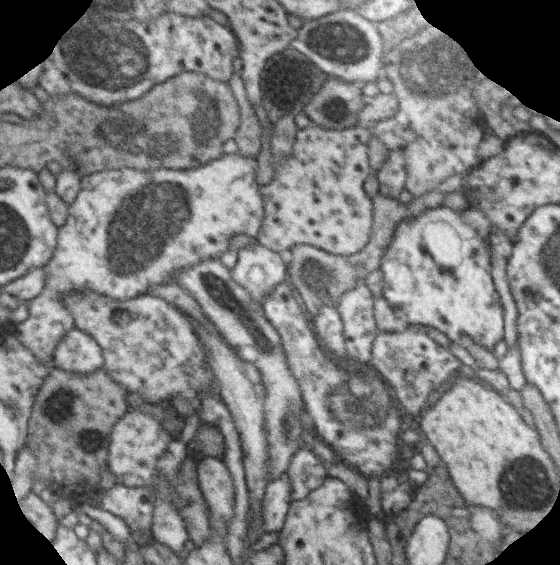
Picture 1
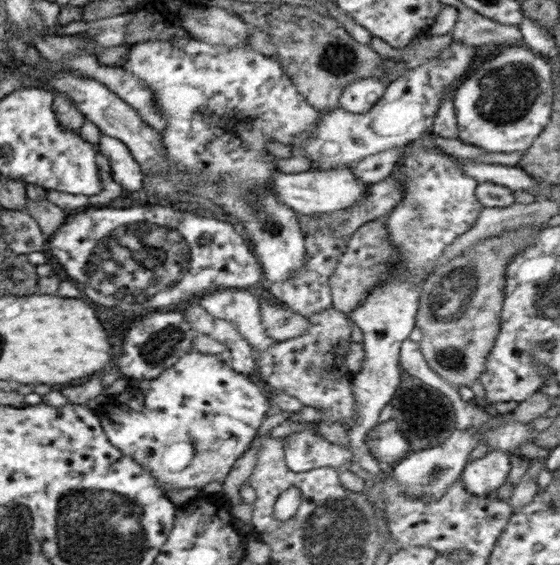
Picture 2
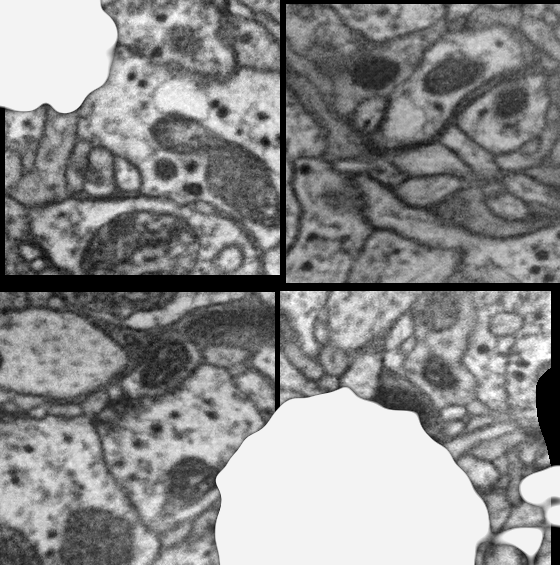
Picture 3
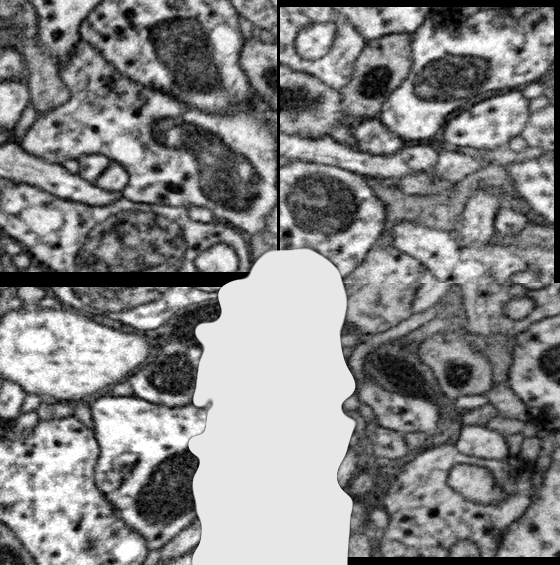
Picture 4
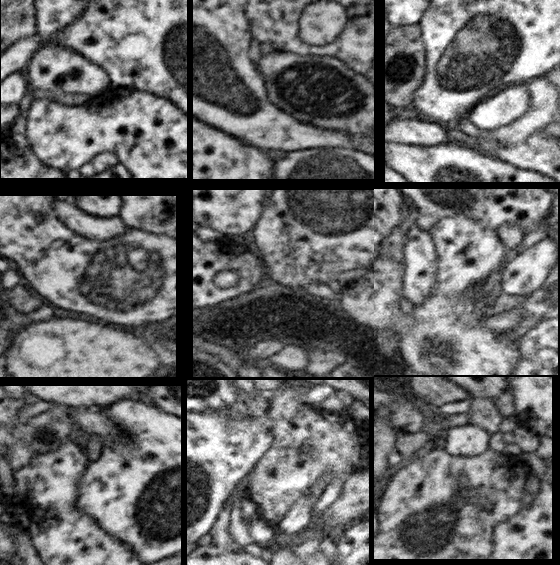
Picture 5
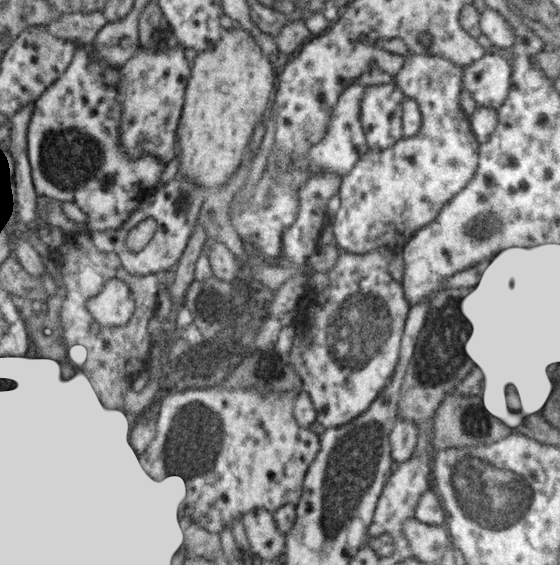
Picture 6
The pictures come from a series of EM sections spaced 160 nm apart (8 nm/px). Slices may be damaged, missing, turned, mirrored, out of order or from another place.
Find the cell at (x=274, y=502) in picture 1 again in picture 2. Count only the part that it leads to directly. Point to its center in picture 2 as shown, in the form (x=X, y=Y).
(x=126, y=170)

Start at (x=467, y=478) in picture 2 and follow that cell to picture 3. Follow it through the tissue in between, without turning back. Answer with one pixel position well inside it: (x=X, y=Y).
(x=480, y=474)

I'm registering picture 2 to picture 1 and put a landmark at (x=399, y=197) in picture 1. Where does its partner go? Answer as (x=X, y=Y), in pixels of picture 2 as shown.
(x=268, y=429)

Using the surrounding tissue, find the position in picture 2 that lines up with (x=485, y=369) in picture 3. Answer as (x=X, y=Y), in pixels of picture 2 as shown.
(x=495, y=361)

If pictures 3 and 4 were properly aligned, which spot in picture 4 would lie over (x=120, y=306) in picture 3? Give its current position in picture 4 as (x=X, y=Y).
(x=116, y=301)

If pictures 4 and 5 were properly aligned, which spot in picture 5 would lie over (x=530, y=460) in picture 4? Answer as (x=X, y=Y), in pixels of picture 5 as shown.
(x=517, y=461)

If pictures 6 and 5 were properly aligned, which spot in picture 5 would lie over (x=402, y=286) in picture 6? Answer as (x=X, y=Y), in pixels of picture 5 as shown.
(x=278, y=151)

